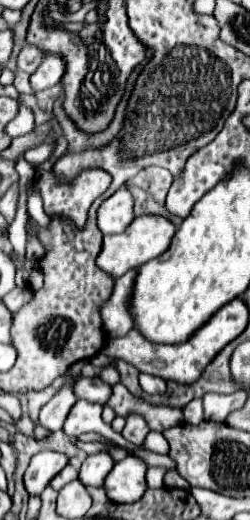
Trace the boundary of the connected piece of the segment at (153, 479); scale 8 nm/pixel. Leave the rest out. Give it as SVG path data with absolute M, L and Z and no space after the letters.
M148 467L148 471L146 471L146 483L148 483L150 489L164 487L162 479L164 479L164 469L162 467Z

